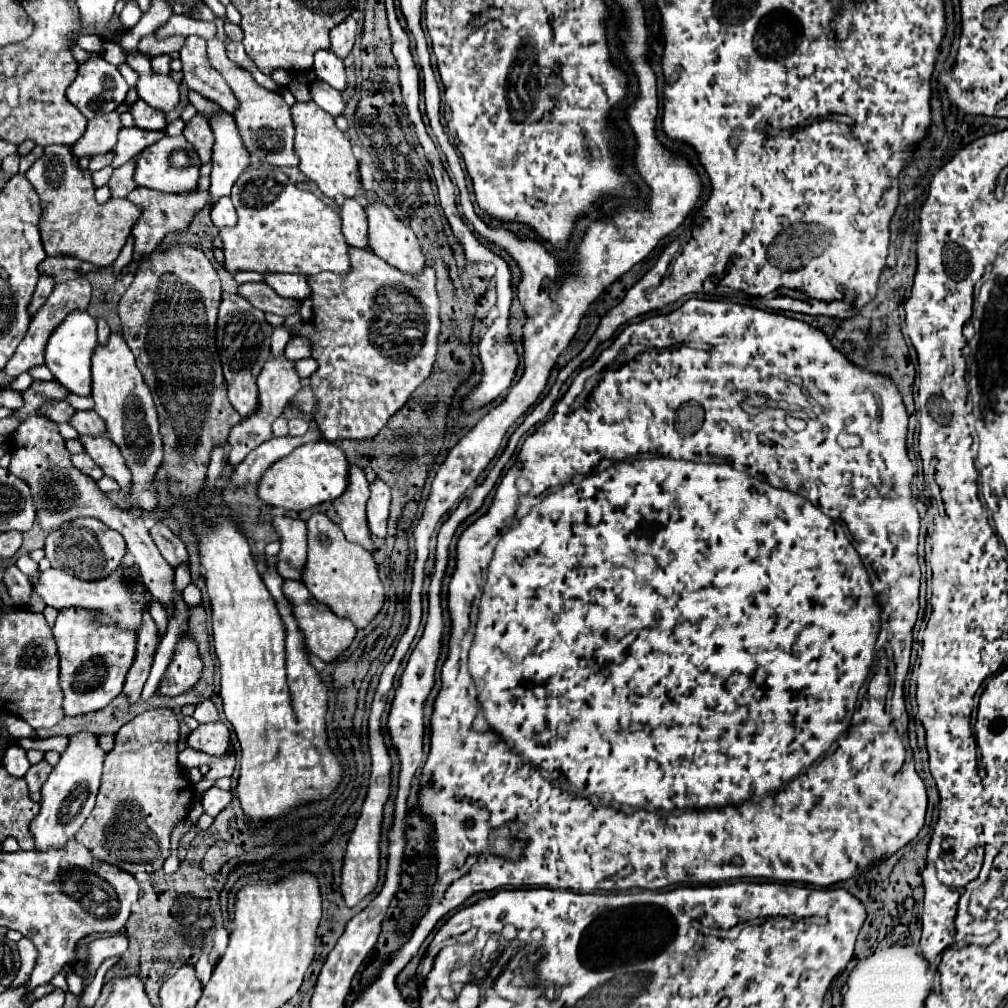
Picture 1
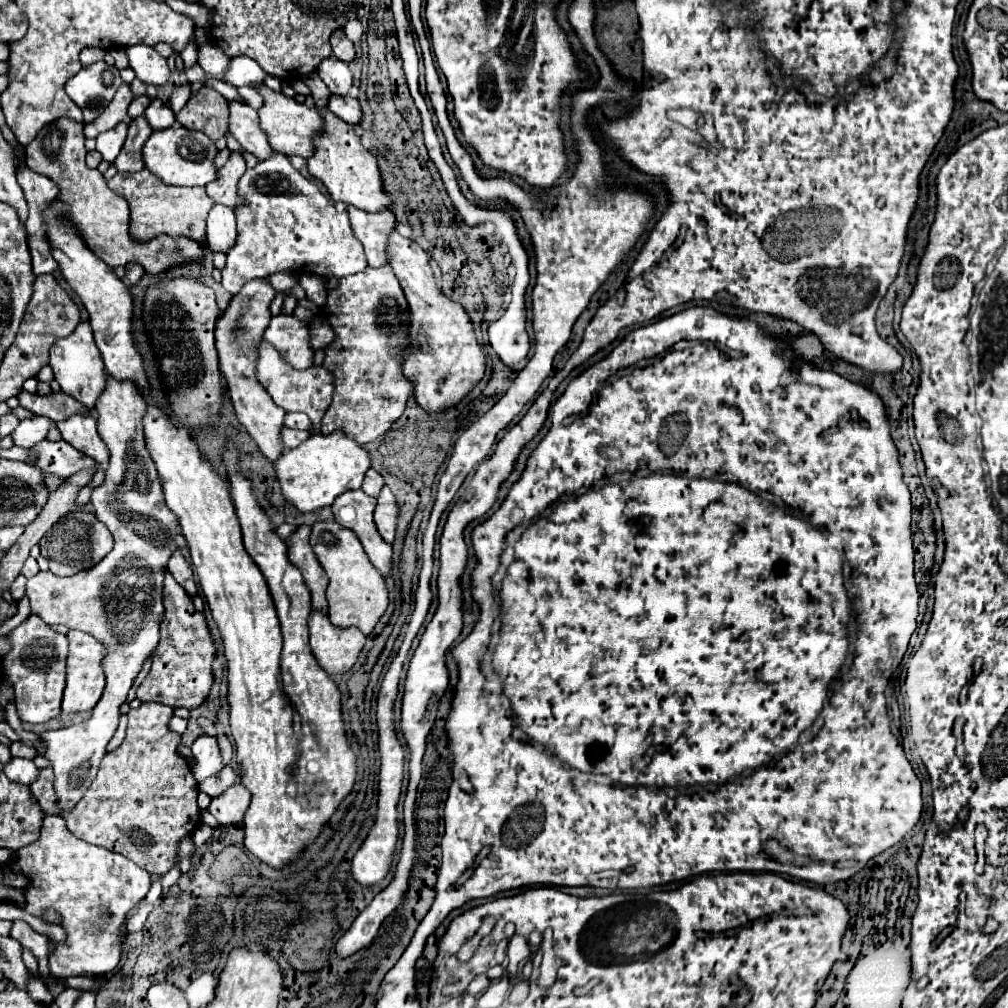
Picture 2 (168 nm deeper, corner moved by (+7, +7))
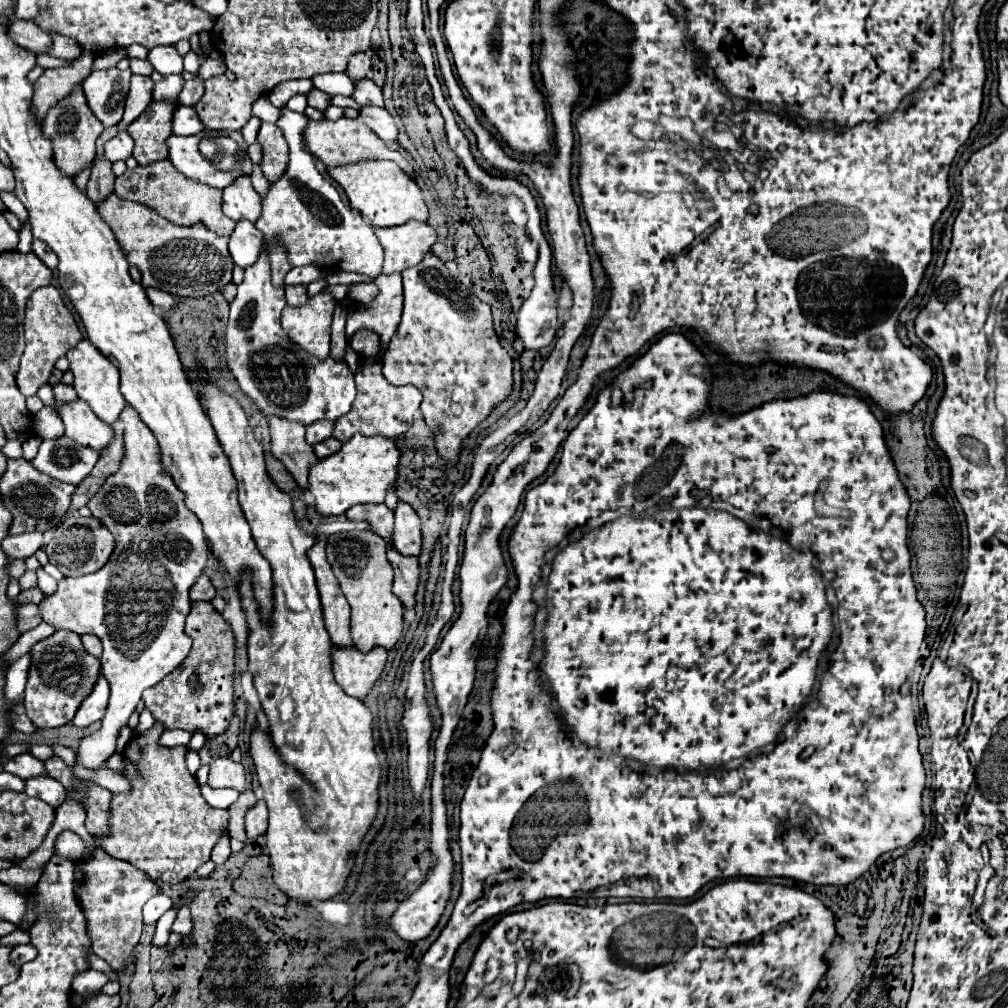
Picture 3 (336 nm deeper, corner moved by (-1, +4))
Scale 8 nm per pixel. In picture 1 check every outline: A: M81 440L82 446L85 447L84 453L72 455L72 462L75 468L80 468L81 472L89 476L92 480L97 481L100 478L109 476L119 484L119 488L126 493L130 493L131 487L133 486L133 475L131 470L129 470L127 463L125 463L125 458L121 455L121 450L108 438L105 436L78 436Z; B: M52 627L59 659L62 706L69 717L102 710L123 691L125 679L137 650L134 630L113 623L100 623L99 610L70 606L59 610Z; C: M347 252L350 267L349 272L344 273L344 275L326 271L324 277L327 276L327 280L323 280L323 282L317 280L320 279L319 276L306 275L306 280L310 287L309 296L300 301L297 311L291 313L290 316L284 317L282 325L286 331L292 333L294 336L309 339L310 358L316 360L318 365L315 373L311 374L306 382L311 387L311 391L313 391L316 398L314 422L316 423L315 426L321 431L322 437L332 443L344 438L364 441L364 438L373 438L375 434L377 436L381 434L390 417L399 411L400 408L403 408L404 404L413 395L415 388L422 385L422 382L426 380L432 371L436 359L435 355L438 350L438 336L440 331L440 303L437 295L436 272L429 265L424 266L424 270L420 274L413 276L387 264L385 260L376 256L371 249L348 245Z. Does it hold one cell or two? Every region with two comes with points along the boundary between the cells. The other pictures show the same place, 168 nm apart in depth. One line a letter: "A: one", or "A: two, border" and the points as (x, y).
A: two, border (84, 453), (94, 462), (104, 473)
B: one
C: one

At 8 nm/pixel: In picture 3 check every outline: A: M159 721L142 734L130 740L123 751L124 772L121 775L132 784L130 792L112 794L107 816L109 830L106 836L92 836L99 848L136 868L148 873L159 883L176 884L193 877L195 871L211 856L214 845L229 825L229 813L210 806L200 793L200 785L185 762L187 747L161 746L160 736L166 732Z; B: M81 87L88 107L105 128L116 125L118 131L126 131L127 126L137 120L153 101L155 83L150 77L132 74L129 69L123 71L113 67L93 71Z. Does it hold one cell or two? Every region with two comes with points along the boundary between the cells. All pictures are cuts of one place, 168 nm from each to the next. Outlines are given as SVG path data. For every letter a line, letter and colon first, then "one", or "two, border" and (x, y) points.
A: one
B: two, border (132, 74), (121, 118), (114, 124)

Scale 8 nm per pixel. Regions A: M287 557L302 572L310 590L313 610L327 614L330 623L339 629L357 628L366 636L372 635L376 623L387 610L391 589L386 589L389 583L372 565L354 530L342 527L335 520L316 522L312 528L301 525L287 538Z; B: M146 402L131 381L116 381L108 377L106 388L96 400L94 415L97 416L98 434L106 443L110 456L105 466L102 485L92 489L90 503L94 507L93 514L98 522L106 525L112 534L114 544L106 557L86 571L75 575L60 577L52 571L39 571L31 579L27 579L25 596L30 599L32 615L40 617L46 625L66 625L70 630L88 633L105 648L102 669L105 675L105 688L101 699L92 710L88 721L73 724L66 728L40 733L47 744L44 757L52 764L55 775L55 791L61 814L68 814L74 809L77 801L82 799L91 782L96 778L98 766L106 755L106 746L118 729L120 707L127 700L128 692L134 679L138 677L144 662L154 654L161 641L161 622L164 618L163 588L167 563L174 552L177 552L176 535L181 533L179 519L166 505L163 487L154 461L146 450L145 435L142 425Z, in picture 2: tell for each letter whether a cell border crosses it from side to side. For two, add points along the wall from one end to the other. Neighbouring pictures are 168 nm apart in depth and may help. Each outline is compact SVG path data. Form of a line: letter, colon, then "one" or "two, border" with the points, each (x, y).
A: two, border (311, 528), (309, 537), (311, 549), (328, 577), (325, 591), (328, 607), (327, 614)
B: one

